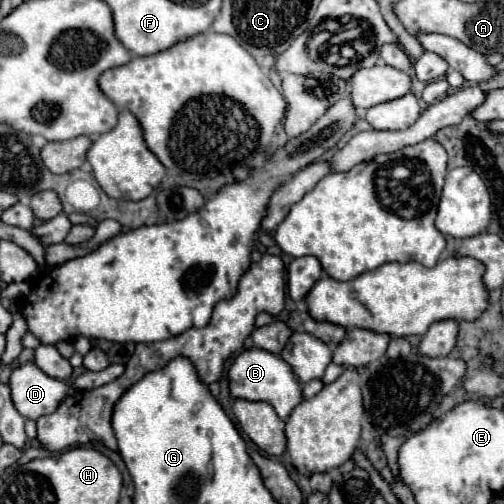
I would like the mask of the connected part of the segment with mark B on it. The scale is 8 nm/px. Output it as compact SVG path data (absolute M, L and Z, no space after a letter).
M264 349L242 351L232 363L232 367L228 371L228 379L230 379L232 397L248 399L248 401L266 401L276 409L280 419L286 419L290 415L290 411L304 399L302 385L300 385L298 377L294 377L294 371L290 369L290 365L286 365L286 361L282 361L282 357L278 357L274 353L266 353Z

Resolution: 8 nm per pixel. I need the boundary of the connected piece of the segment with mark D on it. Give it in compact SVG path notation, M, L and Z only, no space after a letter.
M34 363L20 365L18 369L12 371L10 389L12 401L20 415L34 421L42 415L54 413L60 401L66 395L74 393L74 389L68 383L48 377Z

